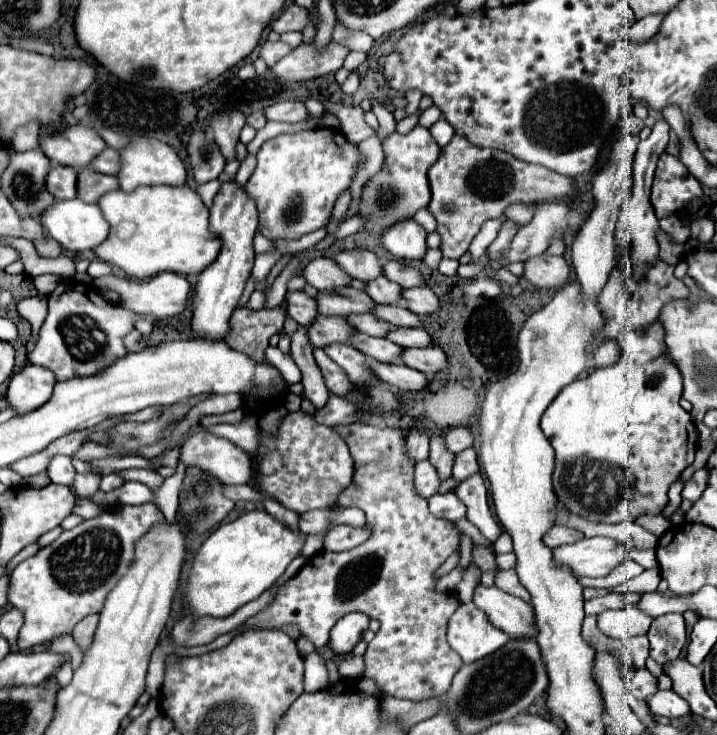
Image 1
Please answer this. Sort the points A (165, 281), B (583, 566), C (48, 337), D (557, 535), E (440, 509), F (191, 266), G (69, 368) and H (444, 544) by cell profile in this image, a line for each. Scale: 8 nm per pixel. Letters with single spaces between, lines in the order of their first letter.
A
B
C G
D
E
F
H

